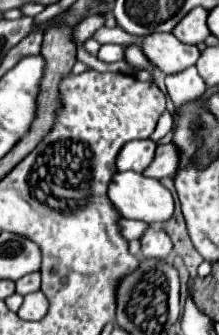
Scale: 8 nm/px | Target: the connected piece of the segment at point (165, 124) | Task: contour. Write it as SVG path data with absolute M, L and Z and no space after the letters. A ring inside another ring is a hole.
M165 112L165 114L159 118L157 128L155 128L155 132L151 134L151 140L159 142L165 134L169 134L169 132L171 132L171 128L173 128L173 116L171 116L169 112Z

